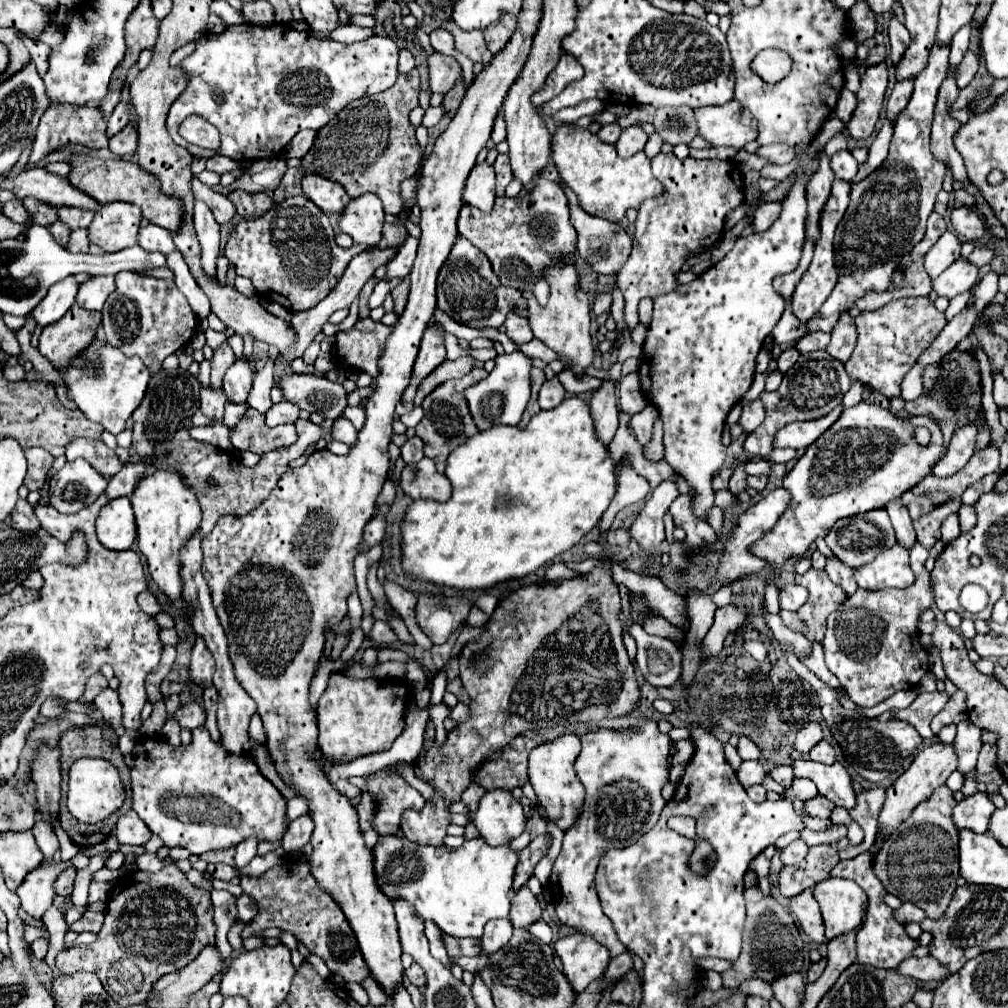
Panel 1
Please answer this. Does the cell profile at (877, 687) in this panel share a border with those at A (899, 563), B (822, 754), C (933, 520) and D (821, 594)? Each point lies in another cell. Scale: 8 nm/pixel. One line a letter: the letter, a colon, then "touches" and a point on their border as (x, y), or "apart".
A: touches (896, 587)
B: apart
C: touches (922, 544)
D: touches (829, 615)

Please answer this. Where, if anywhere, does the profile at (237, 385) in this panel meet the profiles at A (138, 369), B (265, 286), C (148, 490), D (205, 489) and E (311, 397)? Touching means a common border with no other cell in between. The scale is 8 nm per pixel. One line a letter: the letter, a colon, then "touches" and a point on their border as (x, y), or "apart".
A: apart
B: apart
C: apart
D: apart
E: apart

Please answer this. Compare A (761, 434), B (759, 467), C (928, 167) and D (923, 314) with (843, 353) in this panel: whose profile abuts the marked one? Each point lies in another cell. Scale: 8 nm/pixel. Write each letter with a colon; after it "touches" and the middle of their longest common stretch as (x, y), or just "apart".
A: touches (833, 357)
B: apart
C: touches (837, 320)
D: touches (855, 343)

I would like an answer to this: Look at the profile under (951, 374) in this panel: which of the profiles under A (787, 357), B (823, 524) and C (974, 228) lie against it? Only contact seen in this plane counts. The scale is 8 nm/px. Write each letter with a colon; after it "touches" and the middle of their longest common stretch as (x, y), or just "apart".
A: apart
B: touches (935, 420)
C: apart

